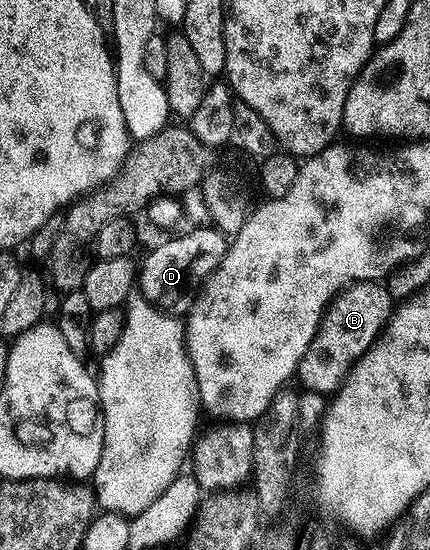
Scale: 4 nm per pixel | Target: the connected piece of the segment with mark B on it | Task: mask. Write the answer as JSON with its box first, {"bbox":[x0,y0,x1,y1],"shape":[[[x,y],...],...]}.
{"bbox":[295,280,394,396],"shape":[[[380,280],[351,282],[332,299],[320,318],[320,327],[312,343],[306,352],[302,352],[302,360],[296,365],[295,381],[300,381],[305,391],[323,396],[335,394],[352,365],[376,342],[394,309],[393,291],[384,285]]]}

